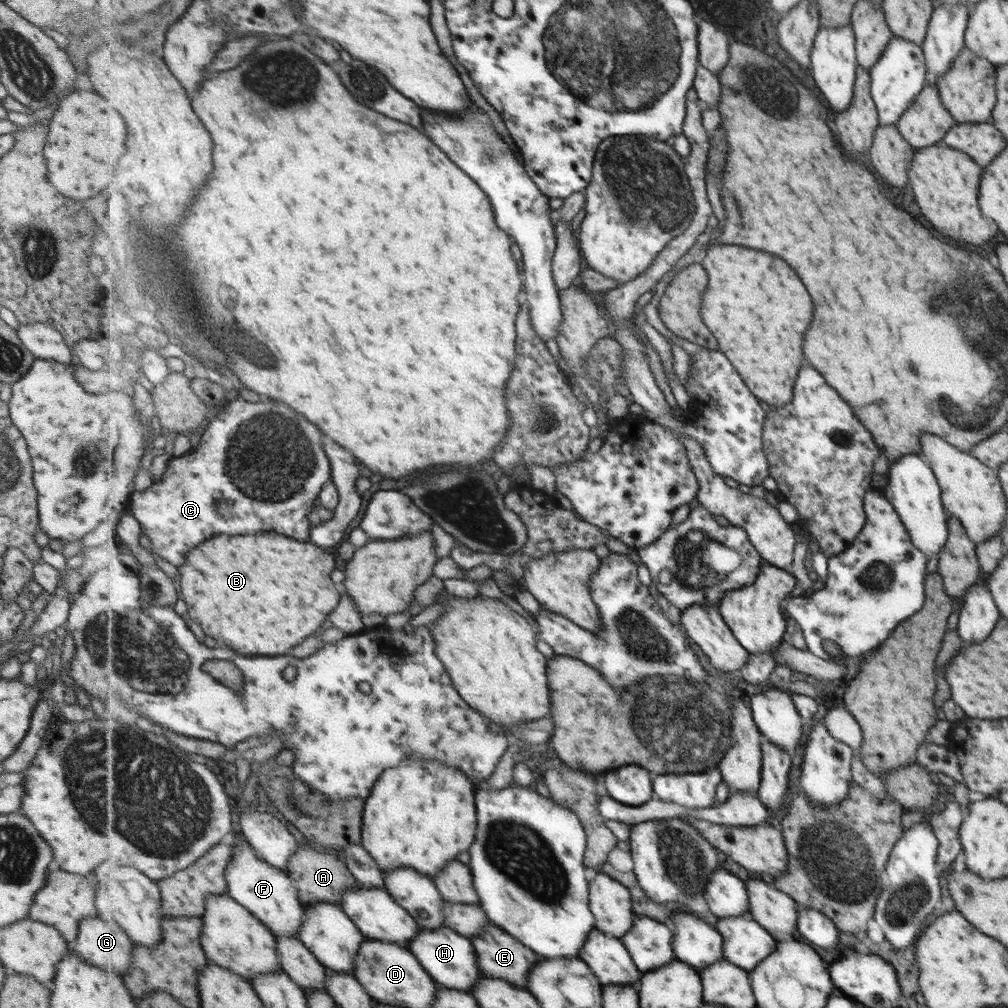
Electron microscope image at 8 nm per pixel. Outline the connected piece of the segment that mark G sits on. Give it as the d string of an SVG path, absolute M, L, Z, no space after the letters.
M95 916L78 922L76 937L70 946L91 966L125 972L131 966L135 942L117 921L104 921Z

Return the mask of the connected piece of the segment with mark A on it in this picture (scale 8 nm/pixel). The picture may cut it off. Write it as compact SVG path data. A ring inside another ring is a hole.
M312 843L299 844L298 851L289 859L288 872L295 879L296 887L299 889L299 900L307 906L311 903L333 903L341 906L347 889L358 889L363 887L357 877L349 870L346 861L341 862L337 856L319 852L312 848Z

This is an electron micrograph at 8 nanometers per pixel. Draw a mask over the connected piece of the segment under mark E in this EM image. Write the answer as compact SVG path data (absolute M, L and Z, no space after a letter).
M489 923L476 937L471 938L480 969L485 976L505 978L518 987L527 986L529 970L539 962L537 953L493 924Z

